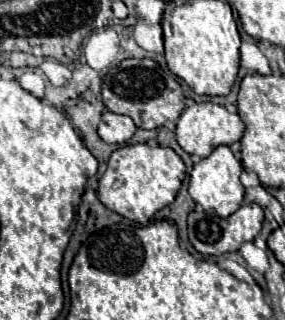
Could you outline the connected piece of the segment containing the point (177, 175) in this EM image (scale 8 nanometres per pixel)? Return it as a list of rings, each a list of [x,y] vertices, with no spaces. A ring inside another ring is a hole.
[[[125,144],[111,154],[109,166],[99,180],[97,196],[109,210],[141,226],[147,226],[157,210],[165,208],[175,200],[185,174],[187,172],[181,156],[175,154],[171,148],[149,144]]]

